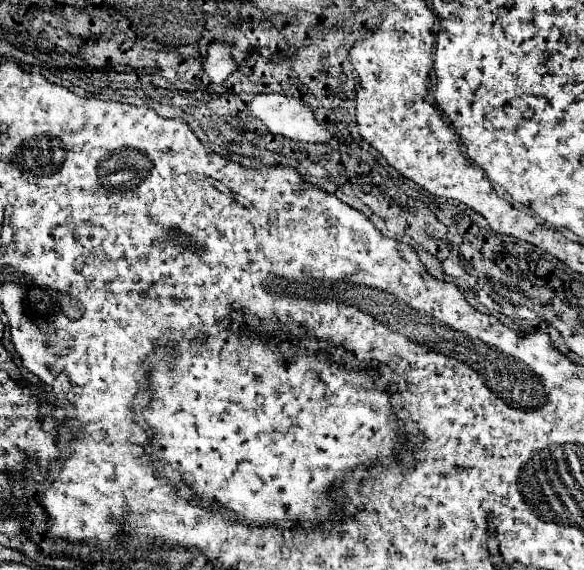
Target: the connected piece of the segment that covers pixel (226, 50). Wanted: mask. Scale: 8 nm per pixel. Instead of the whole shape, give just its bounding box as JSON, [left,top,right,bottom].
[203,43,239,83]

